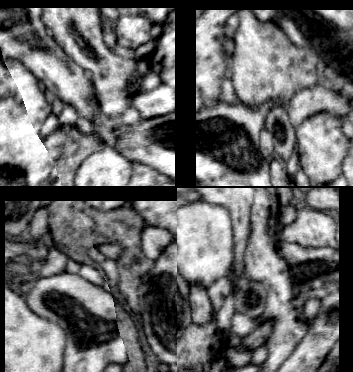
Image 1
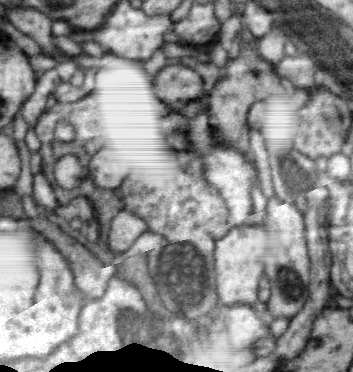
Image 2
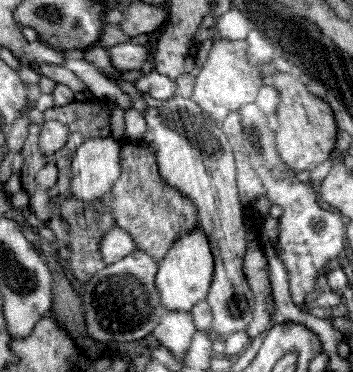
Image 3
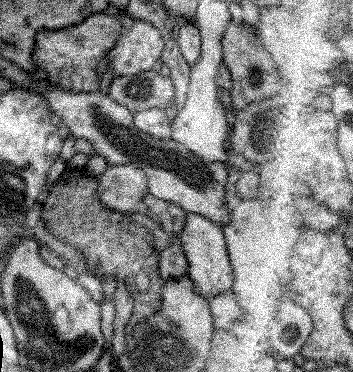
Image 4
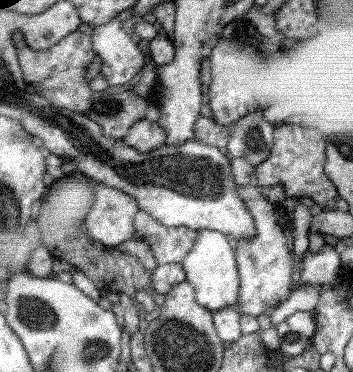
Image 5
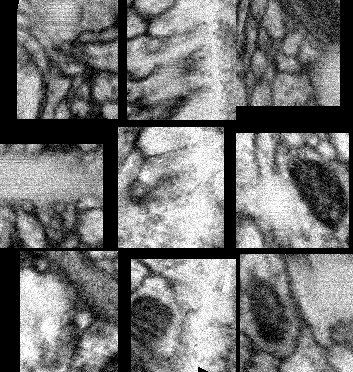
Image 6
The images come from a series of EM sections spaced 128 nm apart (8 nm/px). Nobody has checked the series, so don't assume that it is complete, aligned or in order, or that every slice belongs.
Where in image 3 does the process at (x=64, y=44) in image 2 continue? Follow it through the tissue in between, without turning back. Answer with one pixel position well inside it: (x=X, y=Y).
(x=103, y=88)

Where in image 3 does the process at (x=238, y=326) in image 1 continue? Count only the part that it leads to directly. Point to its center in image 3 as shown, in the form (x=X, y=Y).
(x=236, y=343)

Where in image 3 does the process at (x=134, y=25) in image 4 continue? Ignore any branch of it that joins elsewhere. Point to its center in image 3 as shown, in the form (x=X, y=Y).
(x=140, y=18)

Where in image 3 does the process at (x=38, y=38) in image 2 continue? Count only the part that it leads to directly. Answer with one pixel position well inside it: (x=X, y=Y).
(x=62, y=76)

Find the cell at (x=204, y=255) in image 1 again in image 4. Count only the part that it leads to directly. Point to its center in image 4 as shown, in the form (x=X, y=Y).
(x=203, y=243)

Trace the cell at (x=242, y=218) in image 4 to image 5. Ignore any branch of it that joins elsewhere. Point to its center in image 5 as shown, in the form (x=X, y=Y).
(x=266, y=264)

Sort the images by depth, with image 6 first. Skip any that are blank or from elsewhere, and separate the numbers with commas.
6, 2, 3, 1, 5, 4

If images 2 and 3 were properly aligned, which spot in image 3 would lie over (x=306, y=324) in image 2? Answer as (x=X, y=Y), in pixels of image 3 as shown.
(x=254, y=348)

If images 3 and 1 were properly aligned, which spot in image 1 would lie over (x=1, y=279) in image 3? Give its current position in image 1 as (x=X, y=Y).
(x=72, y=329)

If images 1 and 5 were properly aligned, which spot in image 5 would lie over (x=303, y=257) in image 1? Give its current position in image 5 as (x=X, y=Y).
(x=328, y=290)

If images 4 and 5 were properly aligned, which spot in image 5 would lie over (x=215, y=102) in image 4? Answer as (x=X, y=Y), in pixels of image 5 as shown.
(x=200, y=102)

